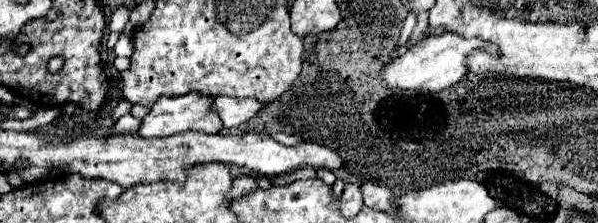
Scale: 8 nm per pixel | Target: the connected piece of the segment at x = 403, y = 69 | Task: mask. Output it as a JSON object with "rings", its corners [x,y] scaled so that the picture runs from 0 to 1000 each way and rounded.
{"rings":[[[741,143],[741,152],[717,152],[704,188],[697,188],[691,215],[684,215],[674,251],[667,251],[661,278],[654,278],[640,314],[640,359],[654,395],[671,404],[741,404],[758,377],[764,377],[784,314],[778,296],[778,269],[784,233],[794,215],[808,215],[818,242],[831,242],[828,197],[811,197],[801,170],[774,170],[761,143]]]}

